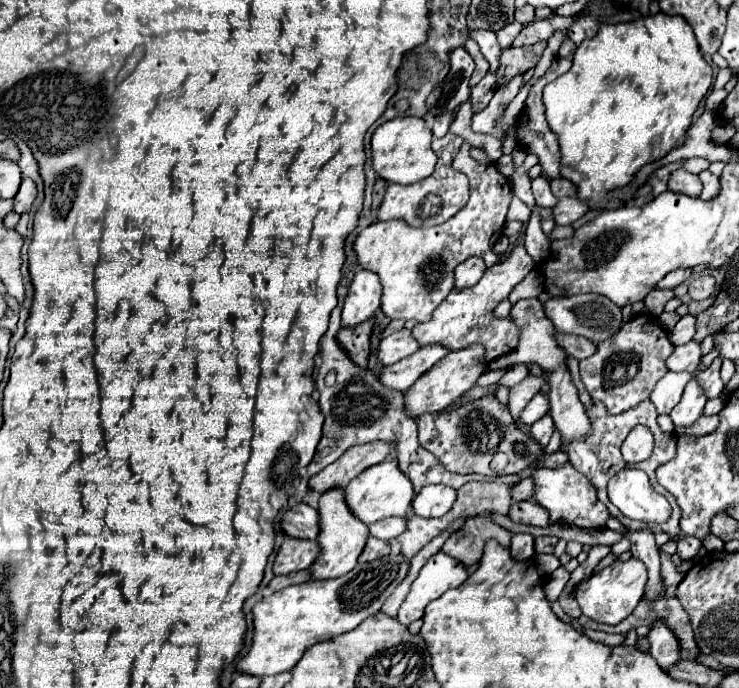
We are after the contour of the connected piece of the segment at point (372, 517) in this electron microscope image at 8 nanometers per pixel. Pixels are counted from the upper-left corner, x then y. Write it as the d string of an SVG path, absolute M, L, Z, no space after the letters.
M385 460L365 472L361 476L353 478L345 488L345 502L351 508L353 516L361 520L363 524L373 524L377 520L385 520L389 516L405 516L407 508L413 500L413 486L409 478L399 470L395 460Z

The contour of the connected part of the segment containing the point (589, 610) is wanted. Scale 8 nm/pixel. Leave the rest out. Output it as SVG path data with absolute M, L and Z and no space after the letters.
M631 556L627 562L615 560L611 566L599 570L599 572L593 572L593 576L589 580L581 582L573 594L575 594L575 600L581 608L581 612L585 616L589 616L591 620L595 620L599 624L619 624L635 610L635 606L643 598L645 584L647 584L645 564L641 564L641 560Z

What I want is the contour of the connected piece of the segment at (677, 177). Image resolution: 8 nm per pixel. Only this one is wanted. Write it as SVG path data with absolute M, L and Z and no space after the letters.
M675 170L671 174L671 180L669 180L669 190L673 192L681 192L681 194L687 194L687 196L693 196L693 198L699 198L701 194L701 180L699 176L687 172L687 170Z

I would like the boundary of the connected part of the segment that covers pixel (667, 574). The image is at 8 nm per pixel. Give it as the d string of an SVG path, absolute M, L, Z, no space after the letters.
M660 553L661 561L661 575L664 579L664 585L666 588L673 584L679 584L683 579L683 575L676 571L676 567L671 561L671 556L664 553Z

